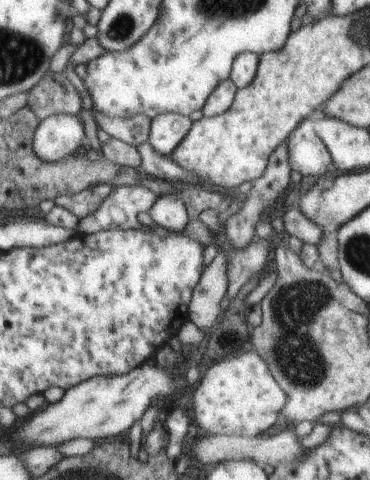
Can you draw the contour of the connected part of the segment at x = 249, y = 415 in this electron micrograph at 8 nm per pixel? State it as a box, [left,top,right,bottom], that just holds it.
[191,351,287,437]

